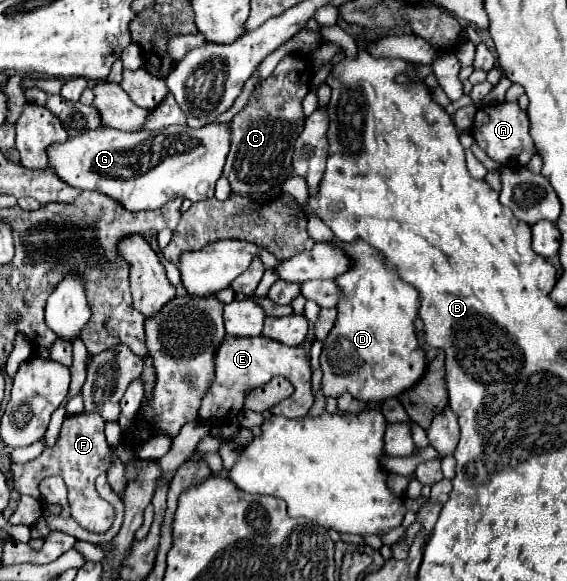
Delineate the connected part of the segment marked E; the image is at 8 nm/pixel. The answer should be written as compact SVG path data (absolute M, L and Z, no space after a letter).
M262 335L246 337L246 339L244 337L242 339L226 337L224 343L216 351L216 377L214 377L210 391L202 399L200 417L206 421L208 419L226 421L228 417L232 417L234 413L238 413L242 409L246 391L268 383L276 375L286 377L294 385L294 393L290 397L282 399L280 403L272 405L270 411L274 415L284 415L284 417L304 417L314 403L312 383L310 383L312 371L310 371L310 361L308 361L304 349L302 347L288 347L284 343L264 339Z

